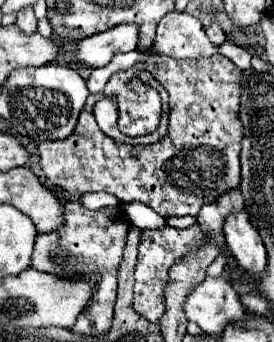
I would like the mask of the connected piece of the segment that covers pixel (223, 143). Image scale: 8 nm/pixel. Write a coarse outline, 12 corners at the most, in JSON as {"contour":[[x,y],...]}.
{"contour":[[222,54],[138,64],[168,134],[108,138],[92,94],[38,146],[44,178],[164,218],[240,184],[242,70]]}

